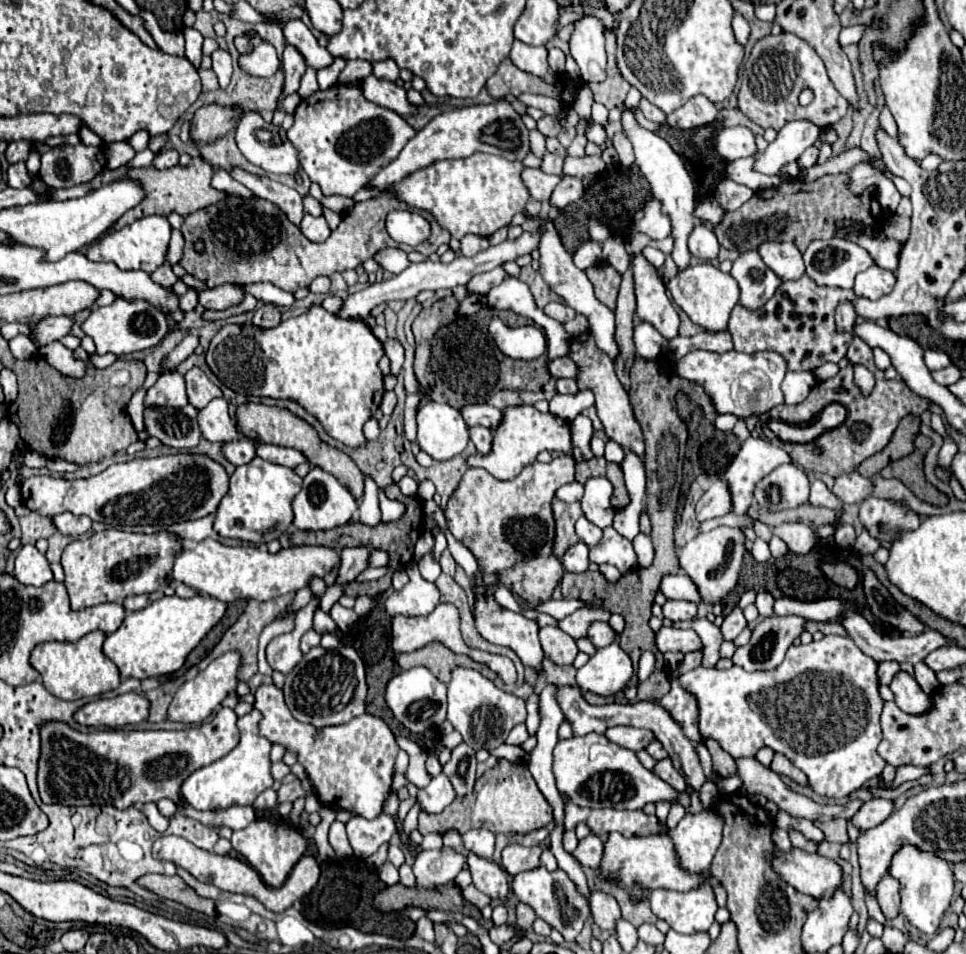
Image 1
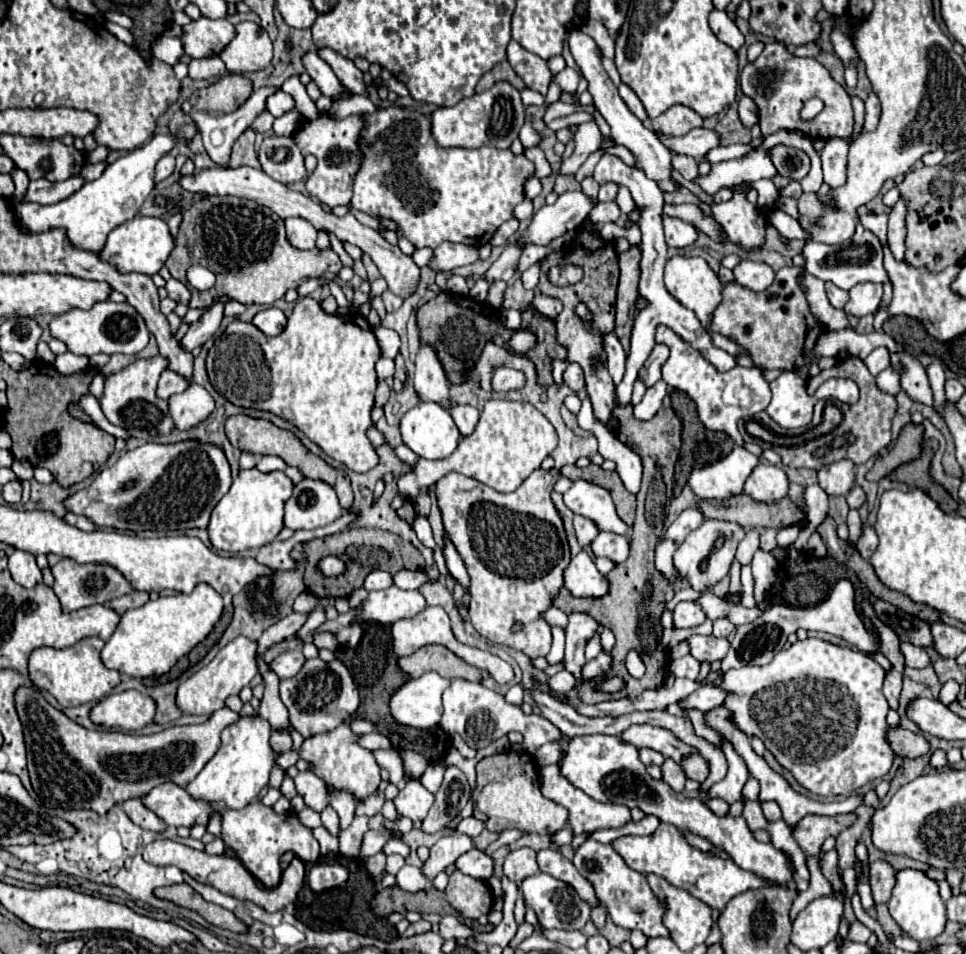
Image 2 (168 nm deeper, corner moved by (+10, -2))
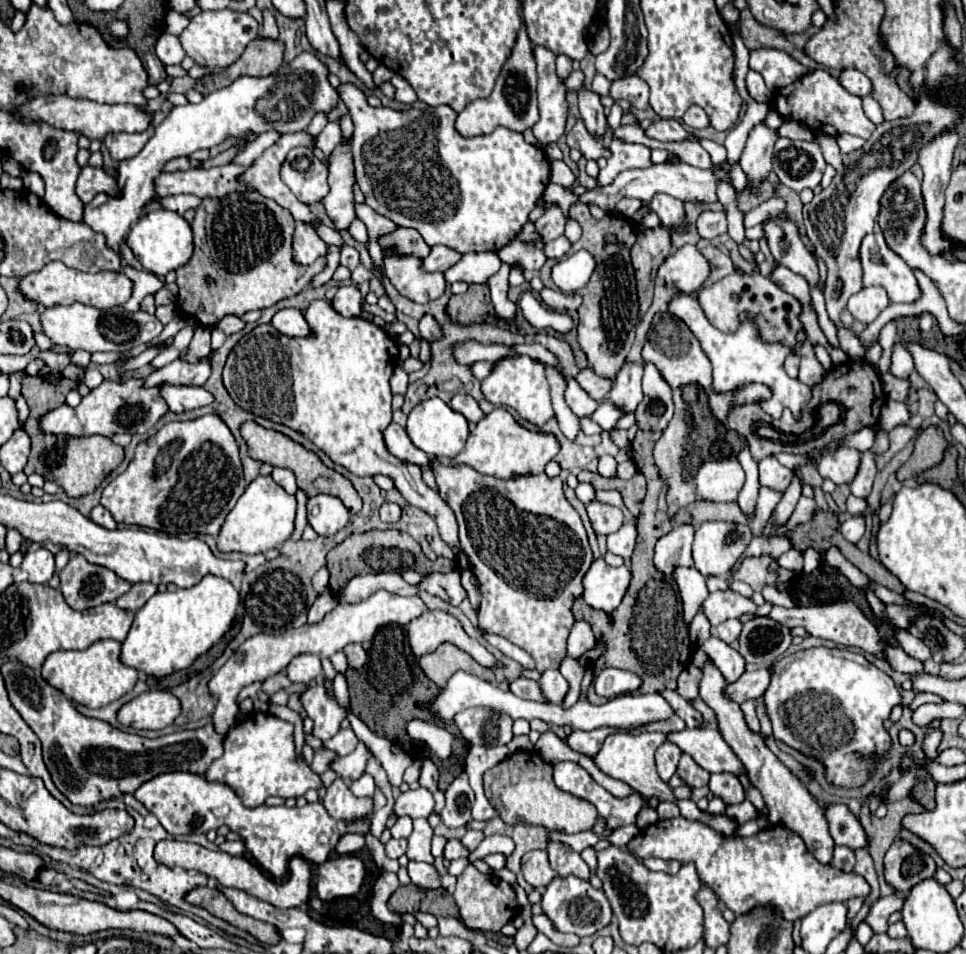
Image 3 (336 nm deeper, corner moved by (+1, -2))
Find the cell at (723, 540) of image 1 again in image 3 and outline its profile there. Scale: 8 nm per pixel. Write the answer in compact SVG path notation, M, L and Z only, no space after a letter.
M704 522L696 528L692 554L702 576L726 578L752 540L748 524Z

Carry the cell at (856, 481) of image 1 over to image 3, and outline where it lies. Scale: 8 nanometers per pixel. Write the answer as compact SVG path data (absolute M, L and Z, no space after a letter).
M838 446L820 456L818 472L822 478L830 478L834 484L850 484L860 466L860 452L856 448Z

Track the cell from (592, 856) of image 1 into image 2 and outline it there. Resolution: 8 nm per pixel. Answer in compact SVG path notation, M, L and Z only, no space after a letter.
M585 840L573 856L573 866L593 884L597 898L601 904L607 906L613 922L617 926L629 928L629 930L641 930L647 938L653 936L669 936L667 928L663 926L663 906L659 904L659 898L651 892L647 878L639 874L637 870L631 870L623 858L613 850L611 844L601 844L595 840Z

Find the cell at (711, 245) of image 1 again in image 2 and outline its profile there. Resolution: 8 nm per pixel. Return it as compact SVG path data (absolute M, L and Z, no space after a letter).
M663 216L663 226L665 226L665 240L673 248L687 248L695 244L695 240L699 238L699 232L683 220Z

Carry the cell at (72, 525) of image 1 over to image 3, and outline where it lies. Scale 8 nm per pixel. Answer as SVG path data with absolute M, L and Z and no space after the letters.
M96 506L96 508L90 512L90 518L92 518L92 522L96 522L98 526L104 526L104 528L108 528L108 530L118 528L114 516L112 516L104 506Z

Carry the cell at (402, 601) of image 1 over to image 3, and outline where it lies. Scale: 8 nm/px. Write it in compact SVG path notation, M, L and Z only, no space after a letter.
M378 590L376 594L372 594L364 602L358 602L358 604L338 604L318 624L304 624L300 628L286 630L284 634L278 634L278 636L256 634L256 636L248 638L234 652L234 656L208 682L208 686L212 690L212 696L218 700L218 706L216 706L214 714L212 714L214 728L216 730L222 728L222 736L224 736L230 730L230 726L234 724L234 718L236 718L236 712L238 712L238 706L236 706L238 692L244 686L252 684L252 682L262 682L268 676L278 674L280 670L284 670L290 664L290 660L294 656L298 656L298 654L316 654L320 658L330 658L332 654L344 650L348 644L354 644L354 642L362 644L366 640L372 640L372 636L376 634L376 630L380 626L386 626L386 624L406 626L406 624L410 624L424 610L426 610L426 606L420 600L420 596L404 598L404 596L386 592L386 590Z

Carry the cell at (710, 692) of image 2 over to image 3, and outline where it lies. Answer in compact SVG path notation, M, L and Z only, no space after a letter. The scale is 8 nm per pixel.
M770 668L746 670L744 678L740 678L740 682L736 682L736 686L726 686L726 694L728 694L728 698L732 698L734 702L740 702L740 704L746 700L756 700L768 688L770 678L772 678Z

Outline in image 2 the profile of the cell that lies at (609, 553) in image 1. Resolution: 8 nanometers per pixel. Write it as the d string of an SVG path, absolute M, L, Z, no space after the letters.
M599 532L599 536L591 542L593 554L599 558L609 558L615 564L621 564L627 560L629 556L629 542L623 536L617 534L607 534L607 532Z

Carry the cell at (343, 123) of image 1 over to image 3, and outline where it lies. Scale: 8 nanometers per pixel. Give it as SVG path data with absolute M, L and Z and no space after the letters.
M342 140L336 150L332 152L330 158L330 192L324 198L324 208L328 218L334 222L336 230L348 230L350 222L356 218L354 214L354 194L352 194L352 184L354 184L354 162L352 162L352 150L346 140Z

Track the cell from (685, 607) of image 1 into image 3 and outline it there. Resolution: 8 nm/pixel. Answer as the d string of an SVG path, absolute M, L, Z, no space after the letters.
M728 588L722 592L712 592L704 600L704 612L706 612L710 624L718 626L720 622L724 622L728 618L740 618L746 612L758 612L758 606L752 600L748 600Z

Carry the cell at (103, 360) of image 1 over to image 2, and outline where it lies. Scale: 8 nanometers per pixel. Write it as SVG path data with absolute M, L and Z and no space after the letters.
M65 352L65 354L57 356L53 366L61 376L71 376L71 374L77 374L77 372L85 370L89 366L89 358L87 356L77 356L73 352Z

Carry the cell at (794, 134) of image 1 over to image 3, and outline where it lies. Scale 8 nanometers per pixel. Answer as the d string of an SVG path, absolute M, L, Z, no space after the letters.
M684 162L652 164L650 168L632 168L632 170L620 172L618 178L614 180L614 184L606 186L606 188L588 190L586 194L580 196L580 202L584 202L584 204L598 204L604 212L612 212L620 198L638 198L642 202L648 202L648 198L652 198L652 194L664 192L664 194L672 194L674 198L680 198L682 202L698 200L702 204L710 204L710 202L718 200L716 198L716 180L718 178L730 182L730 164L726 164L724 168L716 166L714 172L712 170L700 170L700 168L694 168L694 166L684 164Z

